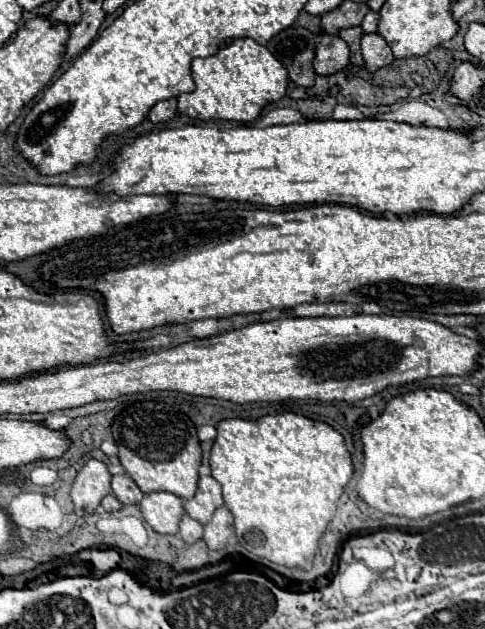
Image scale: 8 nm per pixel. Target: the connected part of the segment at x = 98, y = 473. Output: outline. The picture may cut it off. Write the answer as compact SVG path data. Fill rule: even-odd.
M89 459L75 477L71 489L73 505L77 509L93 513L99 507L101 499L109 493L111 493L111 473L107 471L107 465L97 459Z

